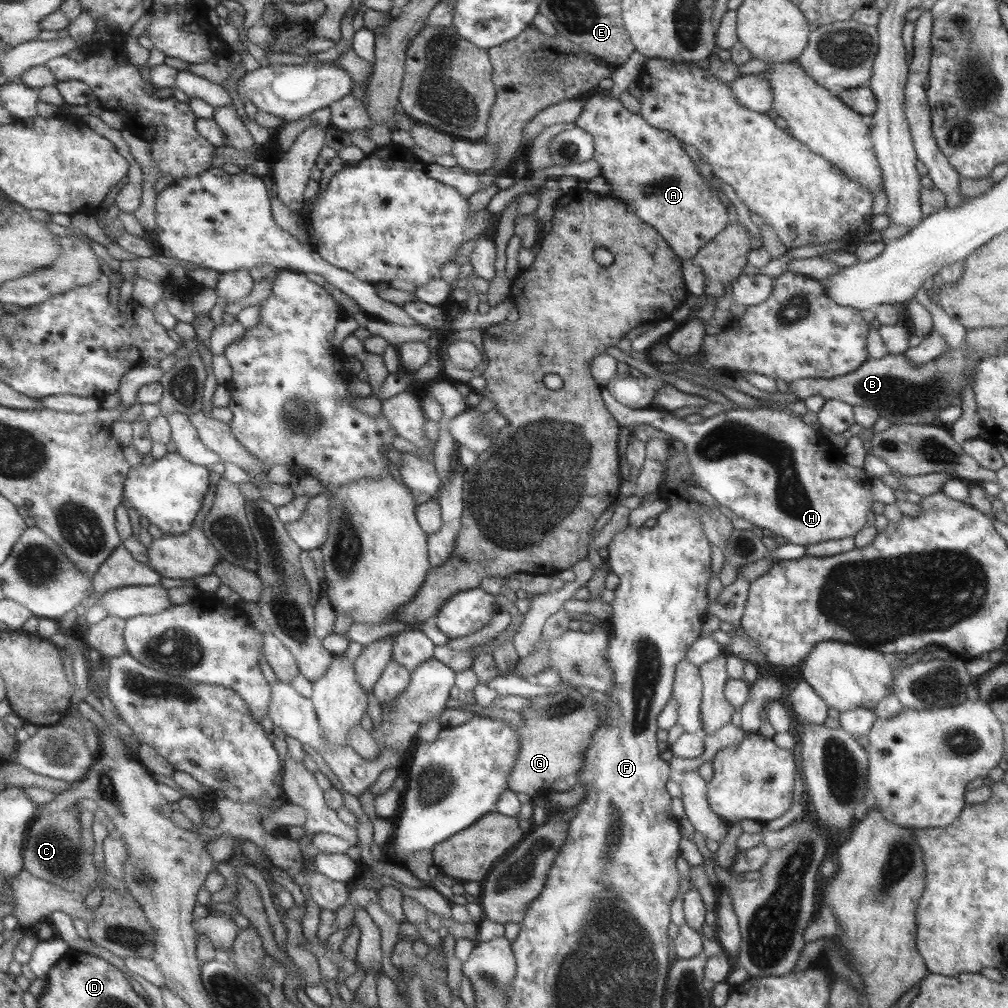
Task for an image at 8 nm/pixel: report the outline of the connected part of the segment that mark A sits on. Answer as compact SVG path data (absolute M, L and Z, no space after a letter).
M591 96L585 100L572 126L591 135L594 145L593 159L597 162L601 177L609 185L608 196L617 199L637 215L645 224L653 227L682 260L693 259L700 246L707 244L727 225L727 209L694 169L691 159L681 143L669 132L652 128L640 114L625 109L617 98Z

